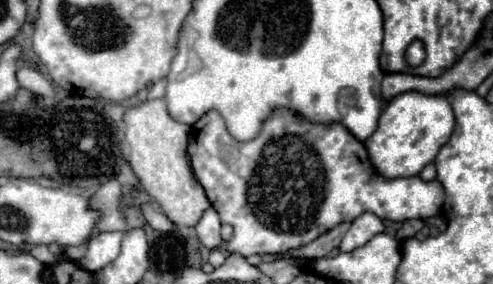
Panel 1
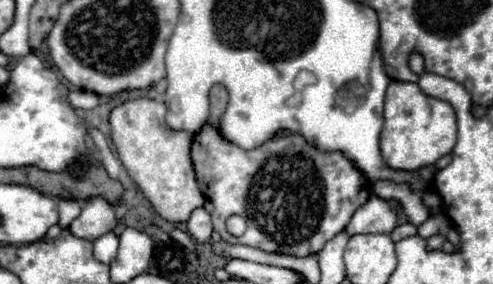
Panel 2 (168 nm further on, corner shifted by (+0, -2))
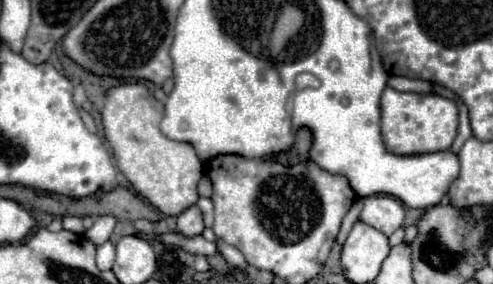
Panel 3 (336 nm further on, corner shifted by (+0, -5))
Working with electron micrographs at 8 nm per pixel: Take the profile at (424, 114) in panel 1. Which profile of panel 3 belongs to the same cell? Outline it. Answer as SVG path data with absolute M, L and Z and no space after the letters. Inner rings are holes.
M386 88L382 94L382 140L386 150L398 156L418 156L448 150L458 130L458 108L442 96L424 96Z

